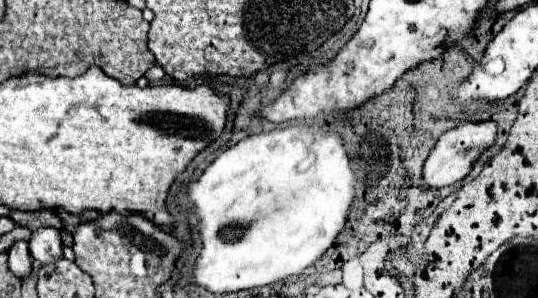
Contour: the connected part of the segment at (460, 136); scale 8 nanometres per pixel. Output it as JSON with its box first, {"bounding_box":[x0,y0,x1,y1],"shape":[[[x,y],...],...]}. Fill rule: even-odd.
{"bounding_box":[423,120,497,188],"shape":[[[485,120],[485,122],[463,122],[463,124],[455,126],[455,128],[451,128],[449,132],[445,132],[437,140],[437,146],[431,150],[429,158],[425,160],[423,182],[429,188],[443,188],[443,186],[449,186],[449,184],[455,184],[455,182],[463,180],[471,172],[471,168],[479,160],[479,156],[489,146],[493,146],[495,138],[497,138],[497,124],[493,120]]]}

